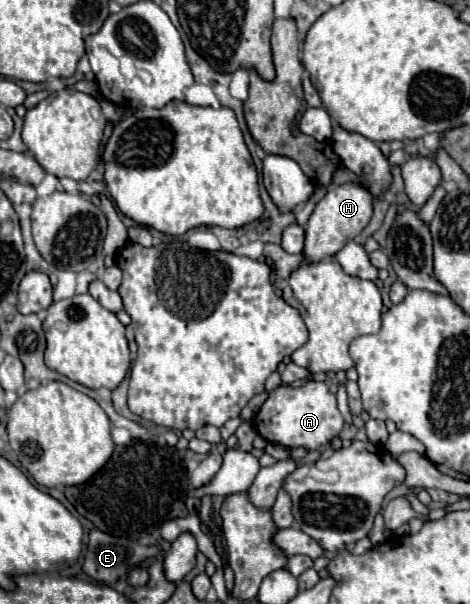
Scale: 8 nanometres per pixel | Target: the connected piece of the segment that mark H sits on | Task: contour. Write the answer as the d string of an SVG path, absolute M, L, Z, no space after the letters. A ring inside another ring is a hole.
M355 183L331 187L323 195L323 199L315 205L307 221L303 257L309 263L319 263L327 257L335 257L351 239L355 239L367 227L371 213L373 213L373 195L365 187L357 187Z

